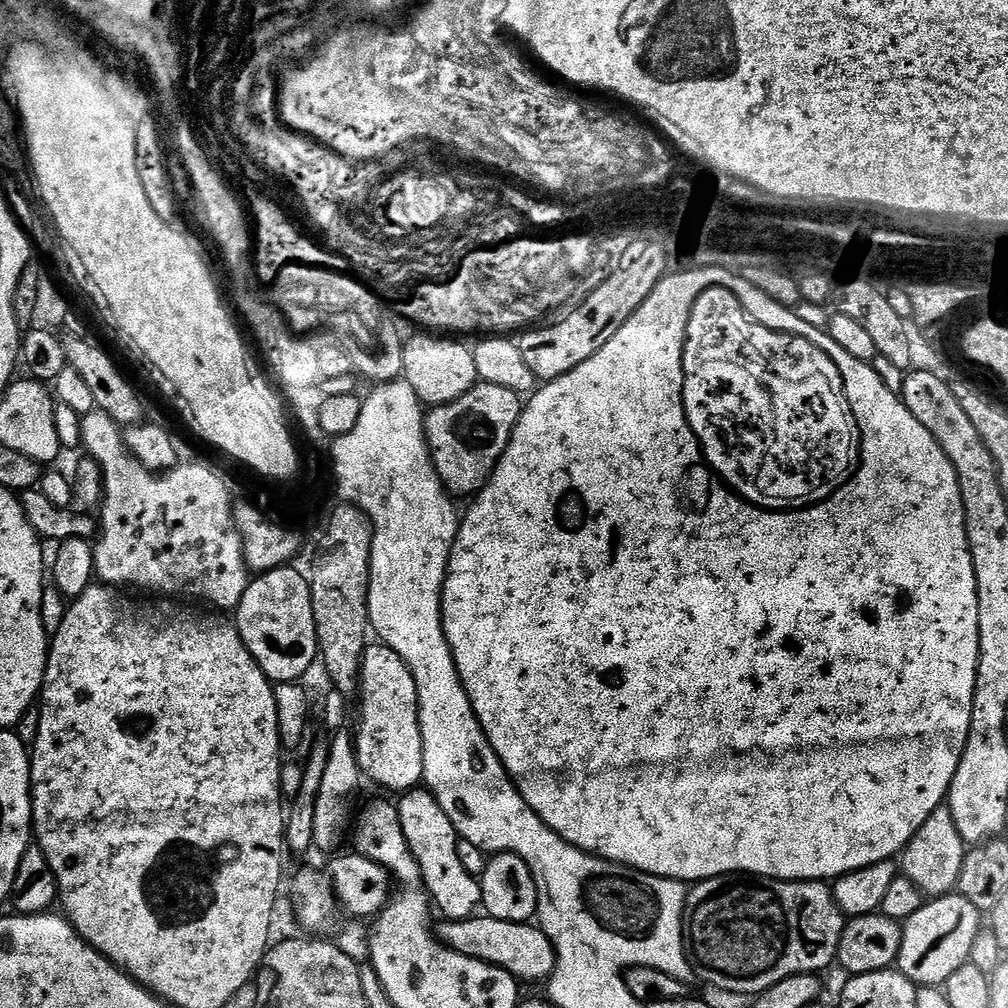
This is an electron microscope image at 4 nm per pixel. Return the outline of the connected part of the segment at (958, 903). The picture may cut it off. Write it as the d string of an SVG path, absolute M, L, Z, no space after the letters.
M949 894L929 899L920 907L918 914L903 921L898 971L906 978L910 978L917 986L926 984L943 986L950 978L950 974L954 974L954 970L969 963L970 946L974 946L974 938L980 933L982 927L980 920L982 920L982 914L964 896Z

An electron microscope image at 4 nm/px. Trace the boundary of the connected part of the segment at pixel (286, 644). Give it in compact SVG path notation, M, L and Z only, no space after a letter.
M292 566L274 568L270 572L257 575L249 583L242 602L234 610L234 623L240 632L246 650L258 662L258 666L267 674L268 679L276 684L295 684L303 681L304 675L318 660L316 643L316 623L314 622L314 606L312 605L312 586L307 575L295 572Z

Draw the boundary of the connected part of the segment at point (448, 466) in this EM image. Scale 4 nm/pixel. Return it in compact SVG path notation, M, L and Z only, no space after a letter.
M477 382L454 402L427 409L424 430L428 434L428 447L432 450L440 481L453 497L471 497L492 477L514 434L521 411L521 393L483 382Z

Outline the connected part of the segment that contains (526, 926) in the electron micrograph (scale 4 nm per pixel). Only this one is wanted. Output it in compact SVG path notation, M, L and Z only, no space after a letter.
M477 914L470 916L466 920L449 920L443 921L444 925L438 928L438 938L450 950L454 950L458 954L466 954L470 958L478 958L487 964L498 966L502 970L506 970L511 976L516 977L517 981L524 980L541 980L547 981L551 977L552 972L556 969L556 951L550 942L550 938L535 923L510 922L509 920L499 920L487 914Z

